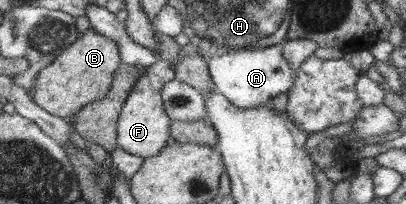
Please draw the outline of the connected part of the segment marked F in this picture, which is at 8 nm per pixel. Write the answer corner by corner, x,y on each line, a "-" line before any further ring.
157,56
157,62
141,72
139,82
132,88
132,92
124,101
120,116
117,118
118,147
128,154
141,156
143,159
152,158
168,145
171,137
170,117
166,114
160,91
164,84
175,80
175,64
162,60

